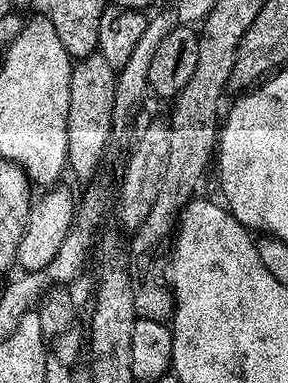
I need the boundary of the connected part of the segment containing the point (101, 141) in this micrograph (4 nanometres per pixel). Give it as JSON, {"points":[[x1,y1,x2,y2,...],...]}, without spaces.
{"points":[[96,52,71,65,69,78,67,167,82,182,92,179,113,133,117,71]]}

